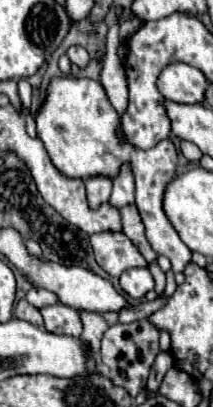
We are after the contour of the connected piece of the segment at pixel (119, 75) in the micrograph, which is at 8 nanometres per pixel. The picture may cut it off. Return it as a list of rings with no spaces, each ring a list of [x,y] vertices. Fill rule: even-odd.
[[[113,25],[113,27],[109,27],[109,33],[107,33],[101,85],[103,85],[111,105],[115,107],[117,115],[123,117],[125,109],[127,109],[127,81],[125,81],[125,71],[123,71],[123,65],[121,65],[121,59],[117,53],[119,45],[121,45],[119,25]]]

